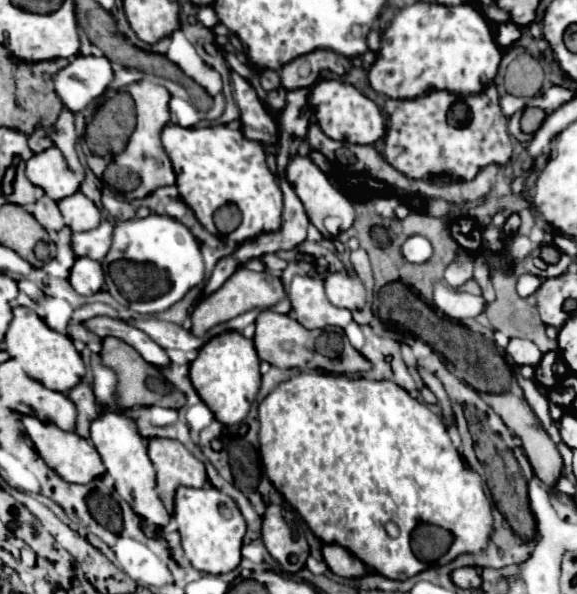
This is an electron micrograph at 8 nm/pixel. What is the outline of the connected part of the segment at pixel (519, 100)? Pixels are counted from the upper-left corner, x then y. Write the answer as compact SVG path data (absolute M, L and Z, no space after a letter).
M501 91L499 103L501 103L501 111L503 111L505 117L511 117L513 113L523 111L523 109L527 107L527 99L523 99L523 97L513 97L513 95L505 93L505 91Z

